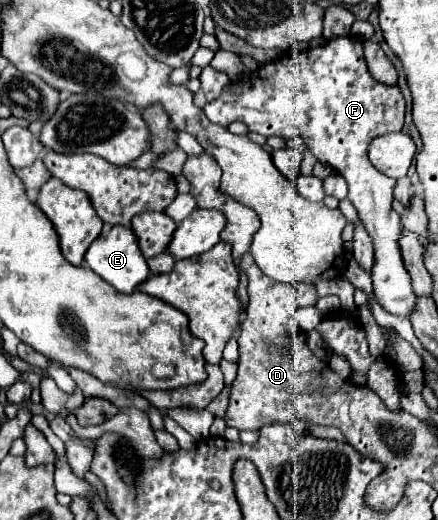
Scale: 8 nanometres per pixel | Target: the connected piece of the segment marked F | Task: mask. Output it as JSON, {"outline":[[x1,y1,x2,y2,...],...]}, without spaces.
{"outline":[[352,36,336,38,336,40,328,40,326,44,318,48,288,54,274,62,268,62,260,66,256,72,252,72,238,90,224,88,220,98,204,106,204,112,214,124,220,124,220,126,228,126,234,120,240,120,248,126,250,132,258,132,262,136,282,136,284,140,300,136,320,162,332,166,338,174,342,174,342,178,348,182,348,188,350,188,348,200,358,210,358,218,362,220,364,228,374,240,374,266,372,266,374,296,386,312,394,316,406,316,406,318,412,316,412,310,416,308,418,298,412,290,412,280,408,278,408,270,404,266,400,244,398,244,398,238,402,234,402,222,400,222,400,216,392,208,396,182,394,178,380,174,368,160,368,146,372,138,382,136,386,132,402,130,404,98,398,86,384,86,370,76,366,60,362,56,360,40]]}

